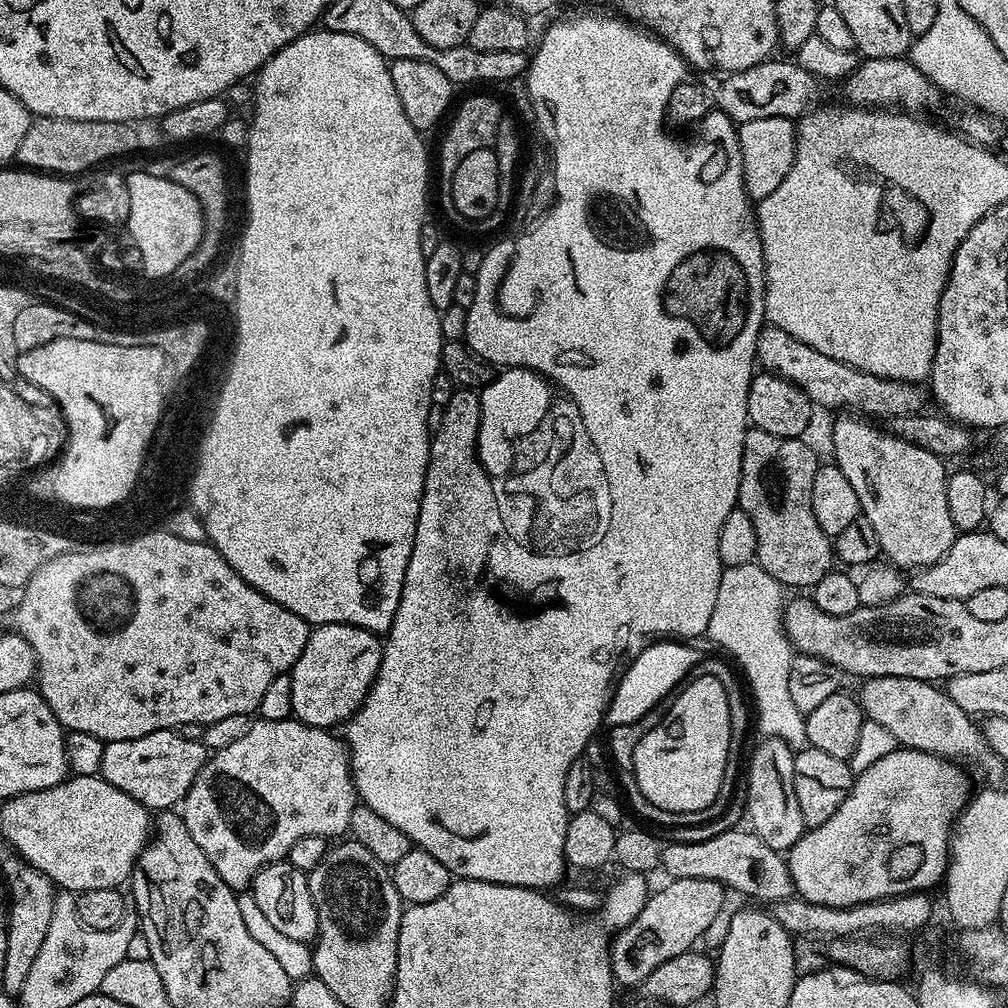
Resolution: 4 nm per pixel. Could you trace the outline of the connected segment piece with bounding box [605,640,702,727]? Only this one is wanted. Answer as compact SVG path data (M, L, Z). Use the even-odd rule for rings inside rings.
M658 640L652 646L643 647L632 659L628 670L619 677L609 705L605 709L605 723L612 727L637 721L648 713L662 697L671 695L677 686L702 658L694 648L678 640ZM650 646L650 647L649 647ZM688 673L688 674L687 674Z

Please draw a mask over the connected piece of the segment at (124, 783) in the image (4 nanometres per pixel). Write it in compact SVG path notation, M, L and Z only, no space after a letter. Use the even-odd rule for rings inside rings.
M172 730L151 732L150 735L137 740L116 740L116 748L105 744L104 755L109 761L122 758L125 764L123 768L120 764L105 763L102 768L104 779L112 781L114 786L130 794L152 812L167 811L179 805L206 759L206 751L204 752L198 741L183 740L180 734Z

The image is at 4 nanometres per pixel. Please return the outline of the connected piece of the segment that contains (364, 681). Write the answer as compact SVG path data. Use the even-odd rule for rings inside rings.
M318 624L309 631L306 650L298 658L290 673L290 700L292 702L292 716L301 720L306 726L315 728L335 729L335 724L343 725L362 706L364 696L372 688L374 678L380 669L384 645L377 633L350 626L349 624ZM348 688L361 688L361 693L351 692Z

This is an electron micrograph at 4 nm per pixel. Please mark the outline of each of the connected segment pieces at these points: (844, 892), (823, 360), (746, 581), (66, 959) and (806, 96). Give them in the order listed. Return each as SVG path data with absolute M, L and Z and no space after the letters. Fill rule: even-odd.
M903 746L878 758L874 766L853 779L842 806L822 826L808 828L795 846L788 849L786 859L795 895L818 906L849 908L875 900L892 900L911 892L928 892L936 883L939 885L948 870L954 821L970 799L969 773L959 770L964 771L942 756Z
M764 327L758 338L756 358L761 369L796 384L817 409L855 410L868 418L881 416L881 421L884 422L893 420L896 416L914 416L925 411L926 392L925 389L923 392L920 384L886 380L874 374L866 374L846 362L818 354L814 346L806 346L806 342L786 334L786 330Z
M753 562L724 568L720 573L718 598L714 602L714 614L710 614L706 636L740 663L752 687L756 724L764 731L763 735L799 750L806 744L805 713L800 712L790 698L790 662L794 649L784 632L785 607L784 585L770 578L760 564Z
M57 891L54 910L50 914L50 930L46 930L46 939L42 941L42 950L30 966L30 982L96 982L96 966L108 966L113 969L123 960L127 960L127 946L138 933L138 916L135 911L125 911L122 922L114 930L90 930L81 922L76 913L75 892Z
M769 58L750 70L704 74L700 84L712 95L719 111L725 112L737 125L754 122L754 118L799 118L815 109L820 96L821 81L799 62Z

